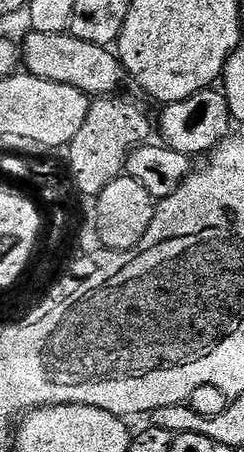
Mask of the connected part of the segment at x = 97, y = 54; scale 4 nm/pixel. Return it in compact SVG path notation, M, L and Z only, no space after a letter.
M34 31L28 32L27 42L21 45L21 61L26 72L37 79L49 79L49 83L61 83L65 87L77 87L77 91L96 97L109 97L120 92L125 81L122 61L106 45L85 43L70 32L57 35L45 35Z

